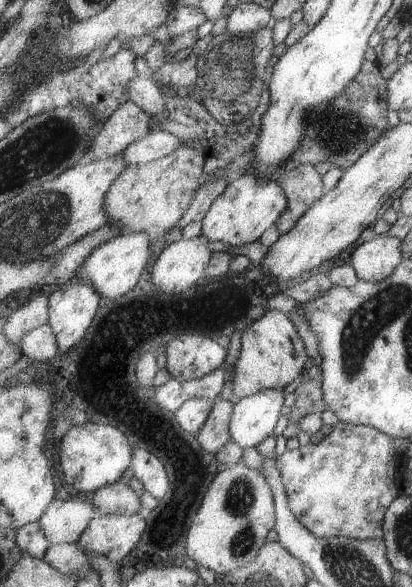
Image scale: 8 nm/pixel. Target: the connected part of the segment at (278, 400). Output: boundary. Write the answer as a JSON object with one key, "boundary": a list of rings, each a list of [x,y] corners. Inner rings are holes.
{"boundary":[[[270,389],[237,401],[233,412],[231,440],[242,448],[256,448],[274,434],[284,408],[284,392]]]}

